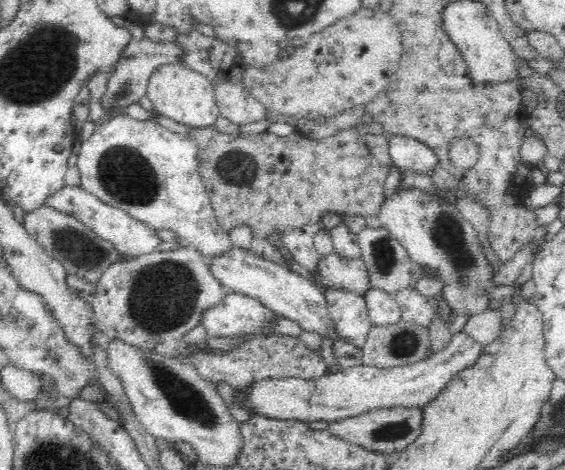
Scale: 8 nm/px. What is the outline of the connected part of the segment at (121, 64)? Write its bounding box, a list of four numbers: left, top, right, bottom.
[102,40,183,116]

